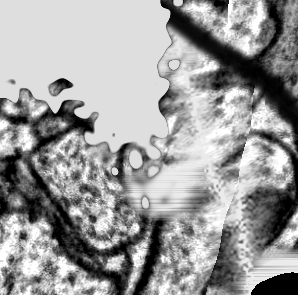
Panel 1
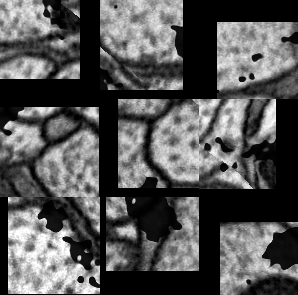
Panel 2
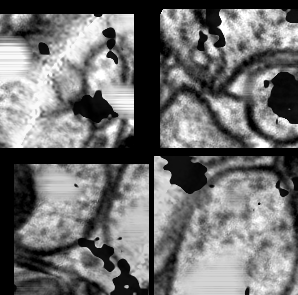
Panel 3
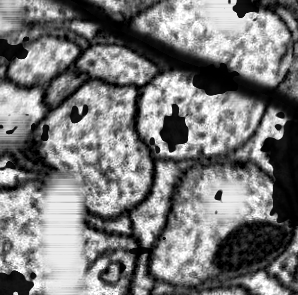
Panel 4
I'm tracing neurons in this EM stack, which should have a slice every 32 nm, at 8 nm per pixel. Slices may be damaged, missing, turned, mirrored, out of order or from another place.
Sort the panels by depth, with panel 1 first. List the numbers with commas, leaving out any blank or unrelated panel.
1, 2, 3, 4

